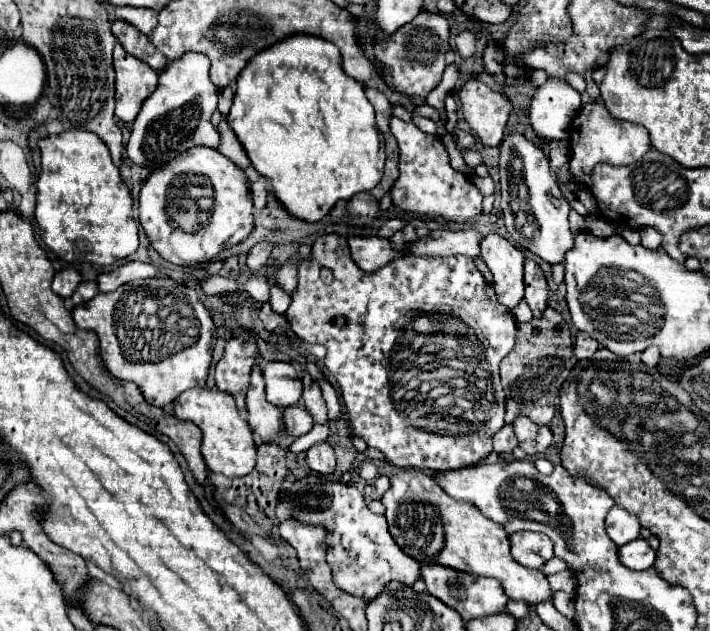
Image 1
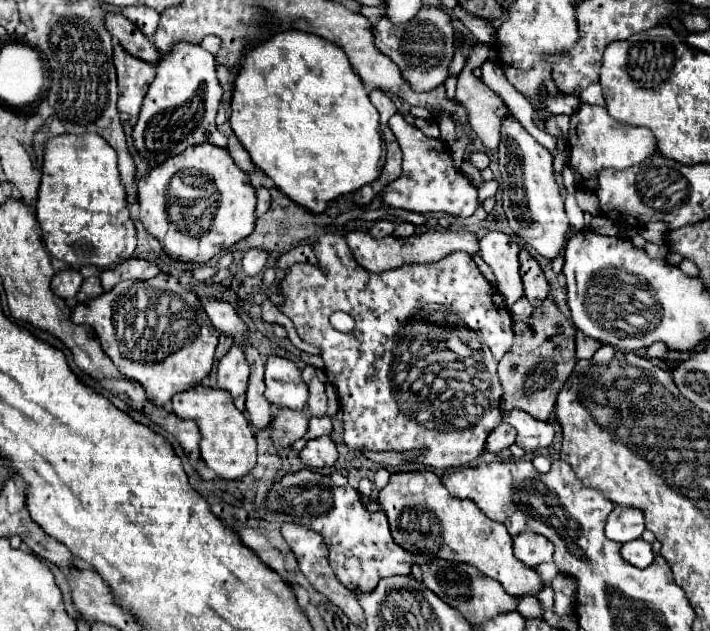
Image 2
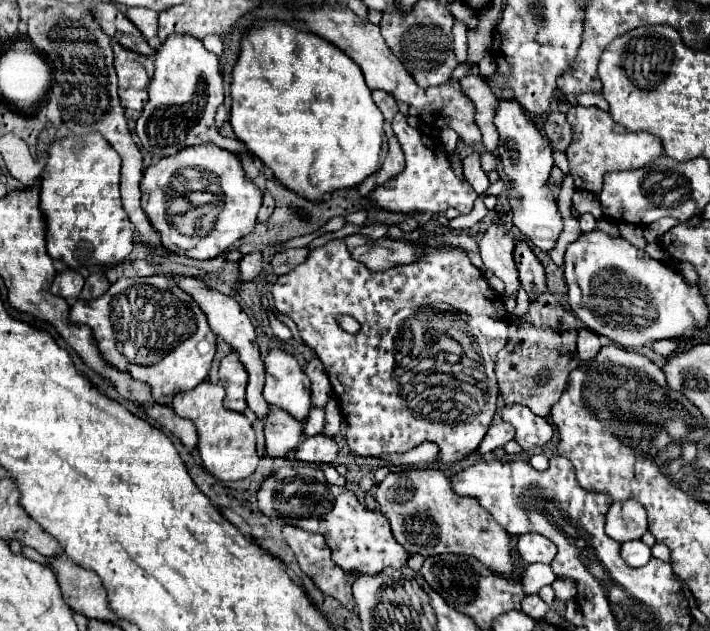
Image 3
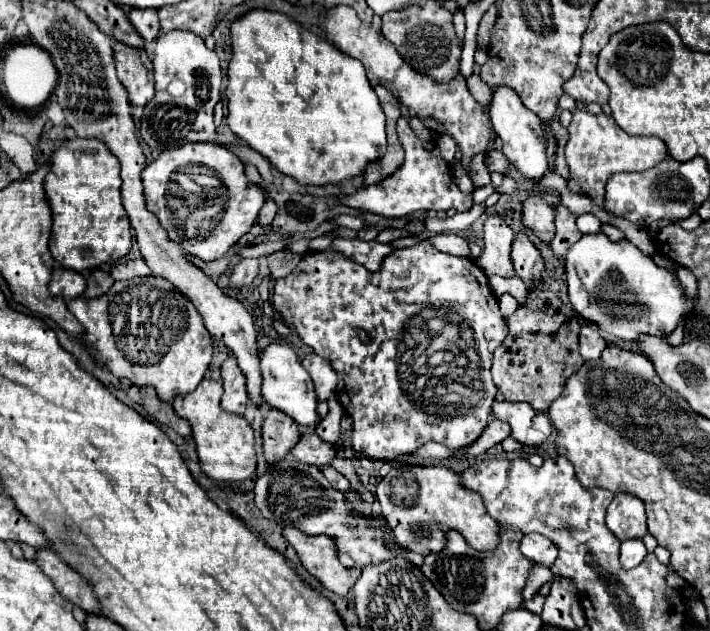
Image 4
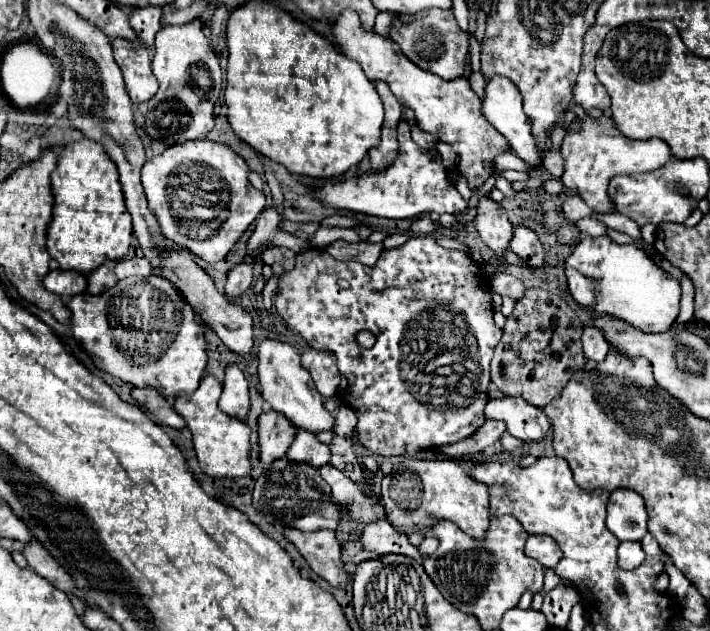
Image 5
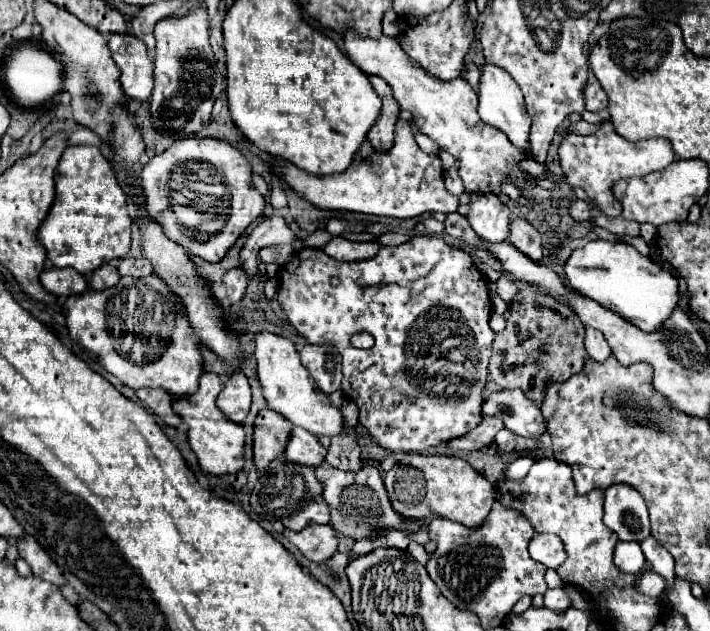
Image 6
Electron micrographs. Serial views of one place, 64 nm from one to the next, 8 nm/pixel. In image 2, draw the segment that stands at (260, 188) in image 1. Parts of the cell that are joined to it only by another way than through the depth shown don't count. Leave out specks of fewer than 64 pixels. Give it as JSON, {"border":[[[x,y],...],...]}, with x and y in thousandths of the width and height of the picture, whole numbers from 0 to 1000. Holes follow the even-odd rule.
{"border":[[[363,298],[363,301],[361,301],[361,307],[363,307],[361,342],[369,342],[372,336],[377,336],[377,330],[380,330],[380,320],[383,320],[383,314],[380,314],[380,304],[377,304],[377,298]]]}

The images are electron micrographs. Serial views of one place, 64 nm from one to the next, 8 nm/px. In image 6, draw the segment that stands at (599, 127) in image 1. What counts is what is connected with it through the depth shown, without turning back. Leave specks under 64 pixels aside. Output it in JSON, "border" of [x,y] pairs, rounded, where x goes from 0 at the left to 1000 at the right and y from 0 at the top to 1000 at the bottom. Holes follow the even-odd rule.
{"border":[[[851,193],[848,203],[839,212],[831,216],[814,216],[814,212],[800,212],[789,235],[786,235],[789,260],[797,279],[797,288],[806,298],[820,298],[828,304],[828,311],[848,330],[854,342],[873,342],[876,326],[865,314],[865,292],[870,285],[885,285],[885,282],[904,282],[915,273],[932,269],[944,263],[952,254],[949,235],[941,222],[935,219],[913,219],[901,225],[885,225],[876,216],[868,212],[859,193]]]}

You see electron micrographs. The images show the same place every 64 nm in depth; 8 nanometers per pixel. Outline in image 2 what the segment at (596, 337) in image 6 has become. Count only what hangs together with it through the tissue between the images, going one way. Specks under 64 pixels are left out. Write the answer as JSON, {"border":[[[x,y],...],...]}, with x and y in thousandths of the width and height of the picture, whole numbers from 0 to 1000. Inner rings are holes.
{"border":[[[820,523],[811,526],[811,564],[814,567],[834,567],[845,548],[848,548],[848,542],[825,532]]]}

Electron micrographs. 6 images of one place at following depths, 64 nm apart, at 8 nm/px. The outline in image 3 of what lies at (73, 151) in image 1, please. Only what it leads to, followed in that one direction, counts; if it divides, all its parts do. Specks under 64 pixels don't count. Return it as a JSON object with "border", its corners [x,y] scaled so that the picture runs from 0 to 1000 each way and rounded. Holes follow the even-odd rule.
{"border":[[[141,212],[79,222],[59,273],[56,330],[68,352],[68,403],[113,428],[132,418],[166,418],[189,387],[186,355],[169,323],[169,247]]]}

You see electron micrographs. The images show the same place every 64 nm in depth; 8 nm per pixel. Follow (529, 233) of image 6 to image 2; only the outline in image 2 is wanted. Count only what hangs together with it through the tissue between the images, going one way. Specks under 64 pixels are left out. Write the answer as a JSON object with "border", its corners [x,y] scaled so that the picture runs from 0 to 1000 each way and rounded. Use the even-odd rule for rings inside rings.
{"border":[[[738,393],[732,396],[730,409],[732,409],[732,437],[738,447],[738,469],[752,485],[758,485],[772,469],[772,447],[763,434],[761,418]]]}

